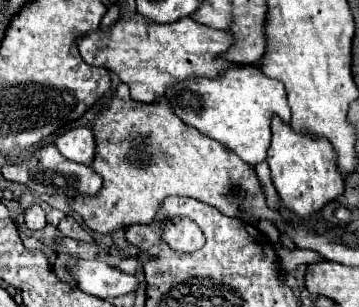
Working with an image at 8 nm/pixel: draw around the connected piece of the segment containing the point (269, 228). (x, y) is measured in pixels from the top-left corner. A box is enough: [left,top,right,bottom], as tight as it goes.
[258,219,280,243]

